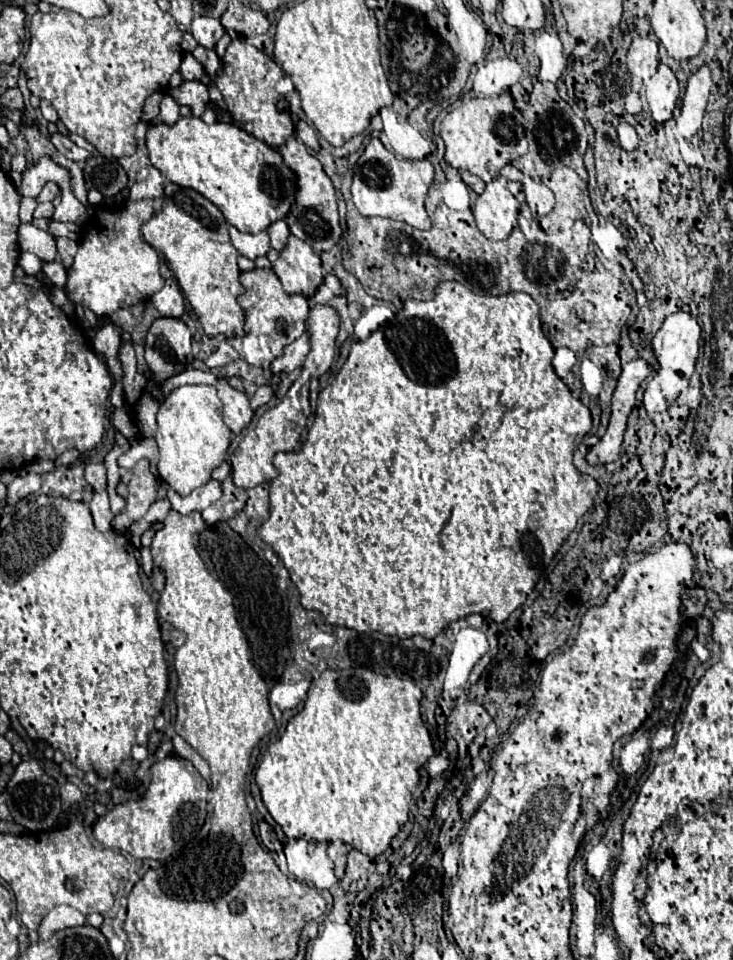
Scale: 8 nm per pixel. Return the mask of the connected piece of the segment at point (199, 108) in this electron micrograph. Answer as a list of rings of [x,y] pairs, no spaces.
[[[183,81],[179,87],[170,88],[167,92],[179,105],[187,105],[195,117],[201,117],[207,109],[209,93],[207,85],[200,81]]]

